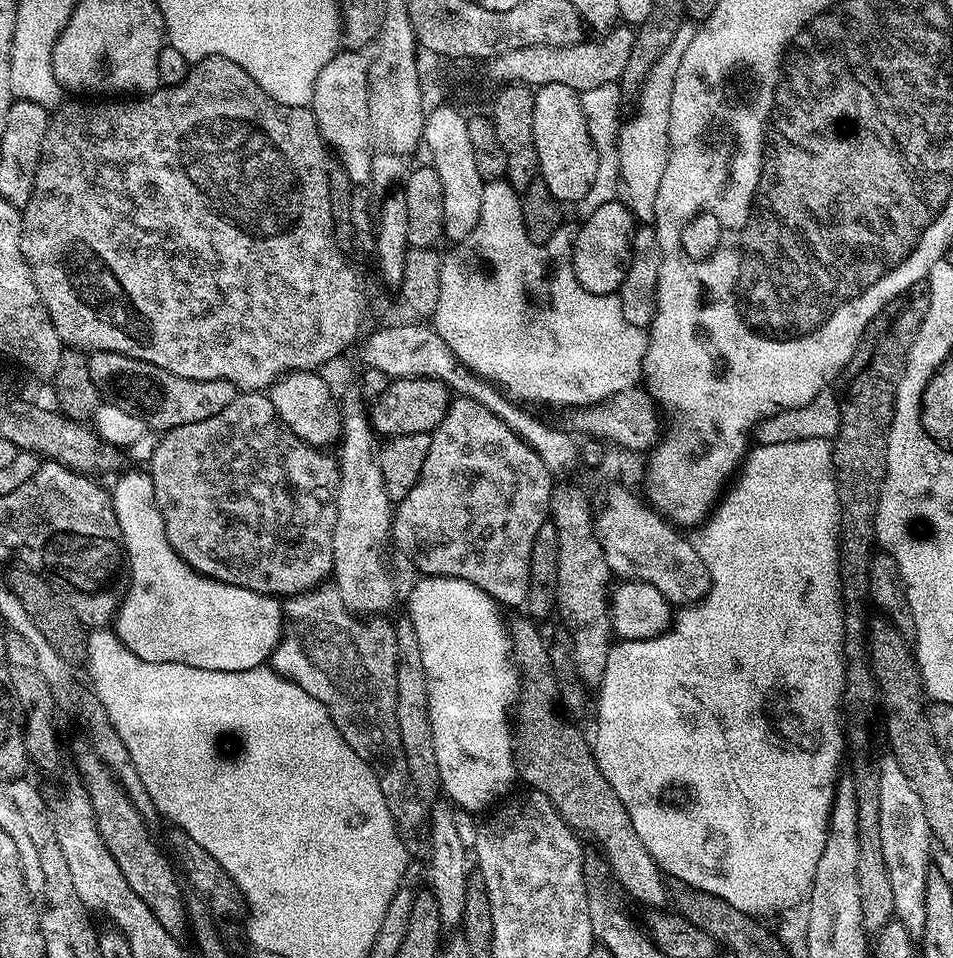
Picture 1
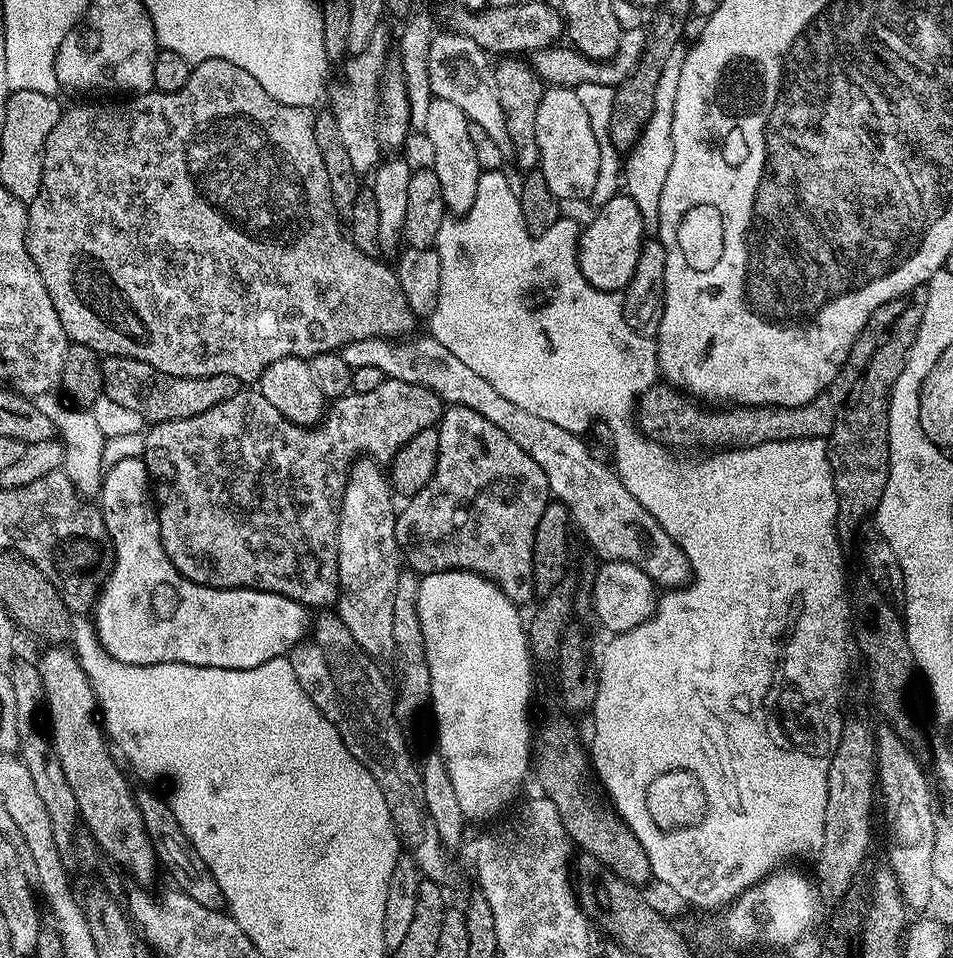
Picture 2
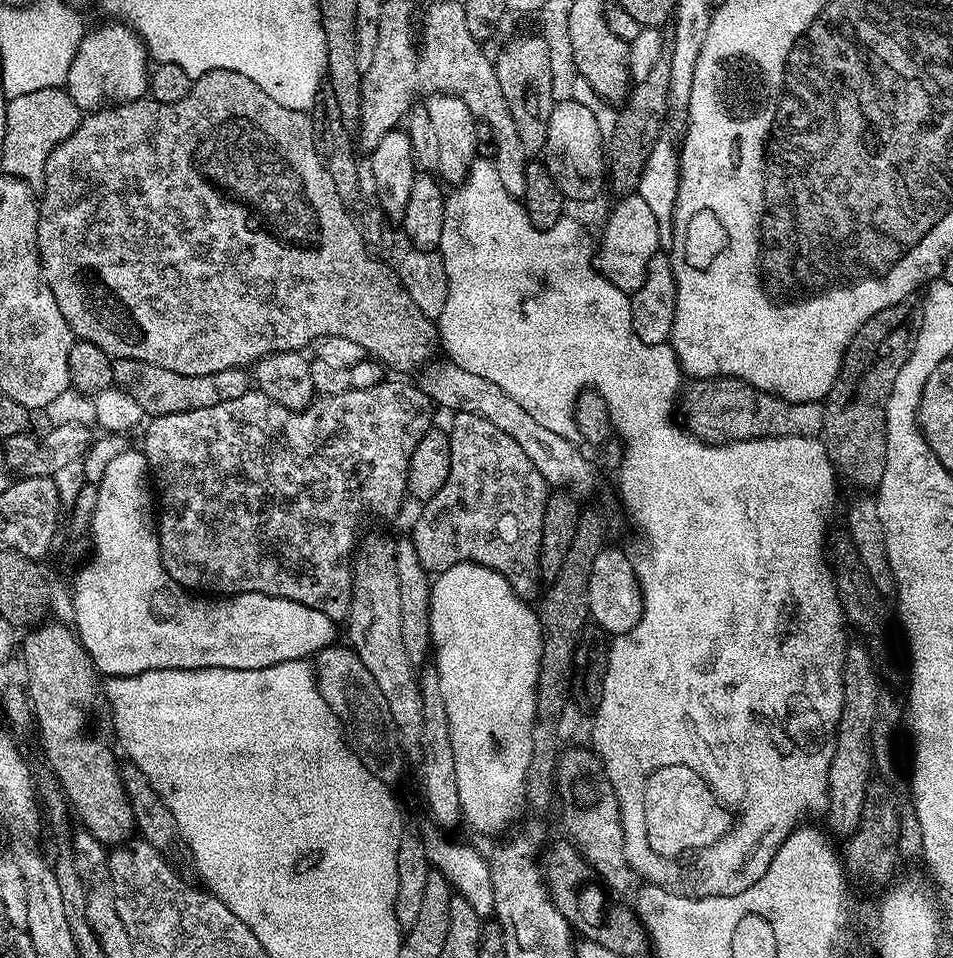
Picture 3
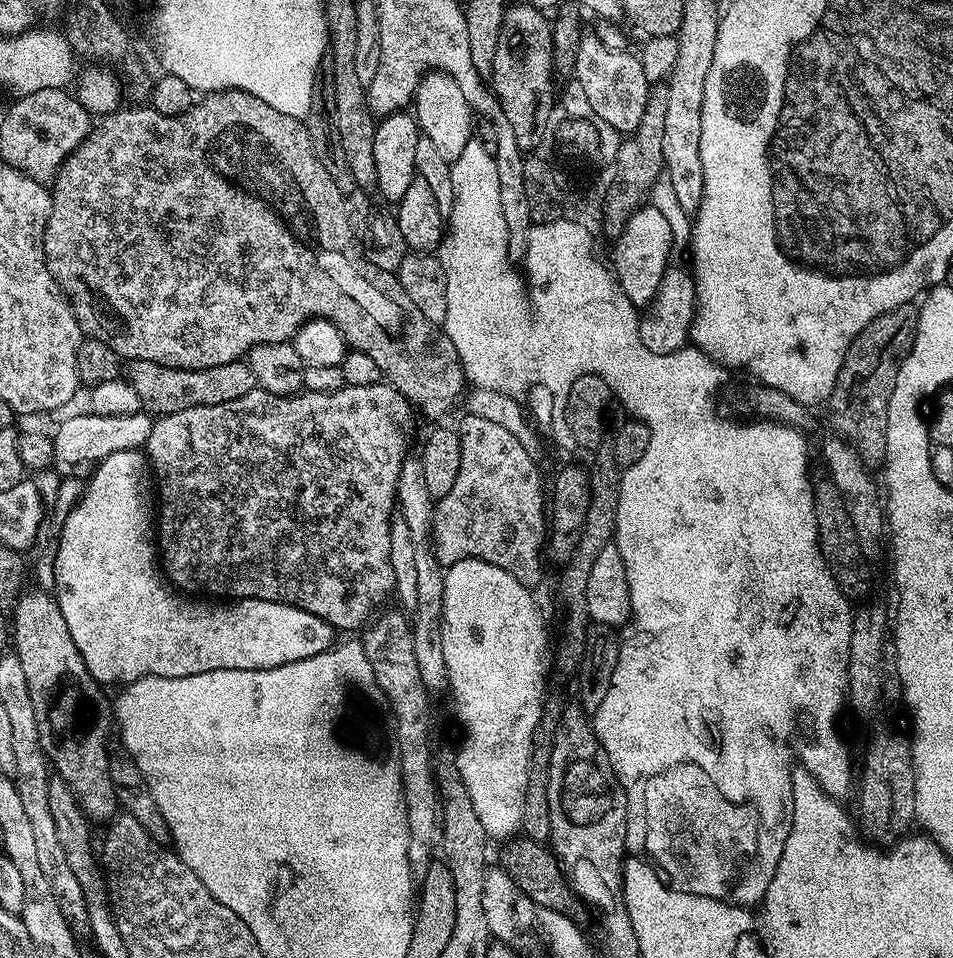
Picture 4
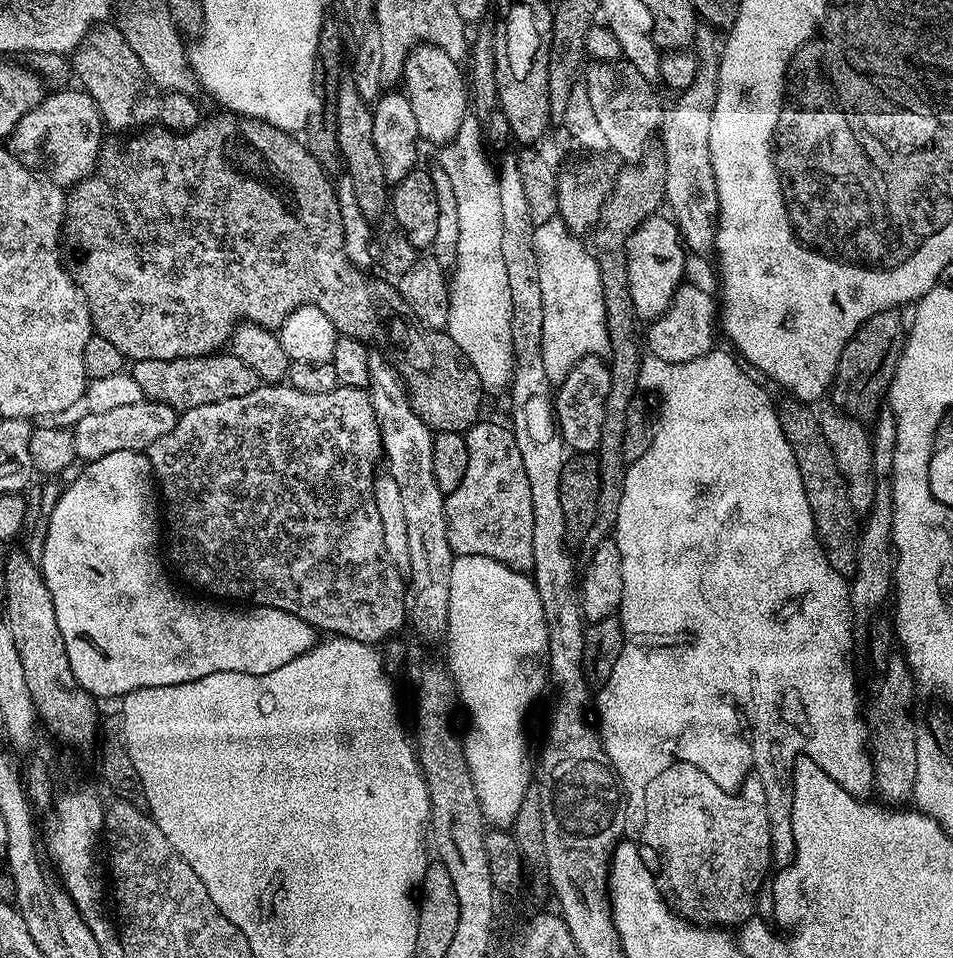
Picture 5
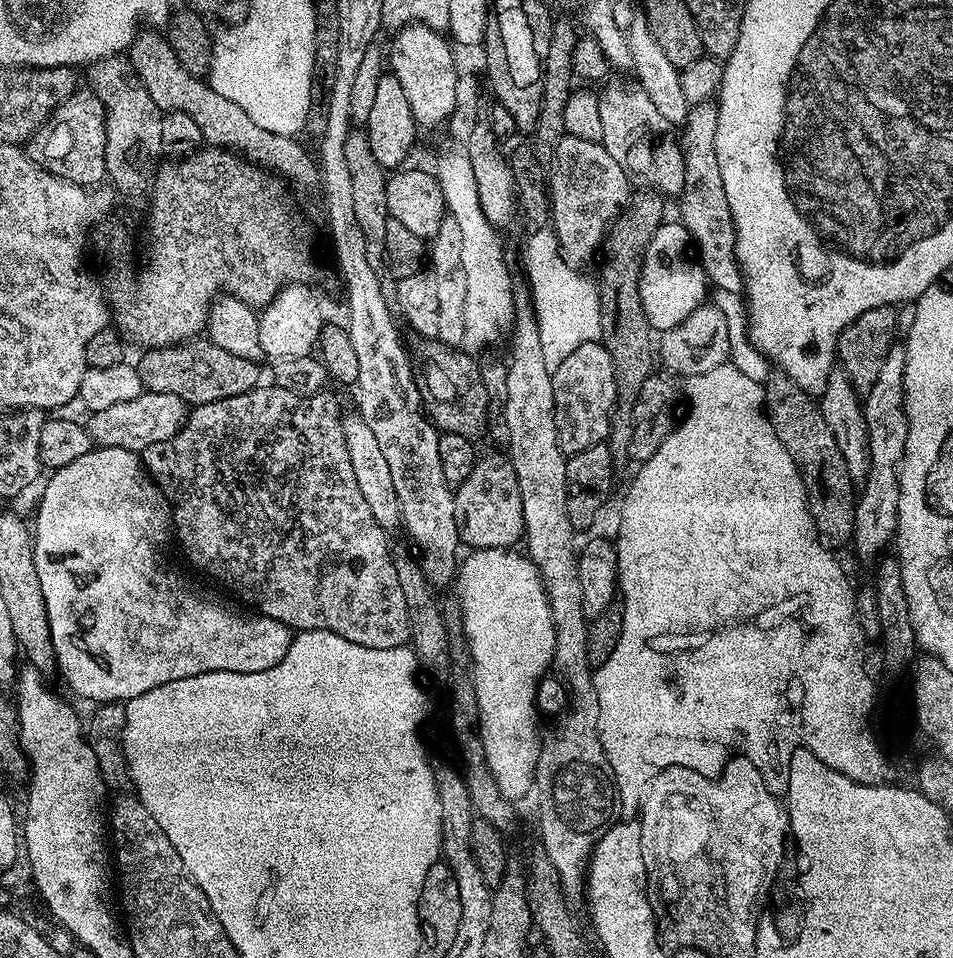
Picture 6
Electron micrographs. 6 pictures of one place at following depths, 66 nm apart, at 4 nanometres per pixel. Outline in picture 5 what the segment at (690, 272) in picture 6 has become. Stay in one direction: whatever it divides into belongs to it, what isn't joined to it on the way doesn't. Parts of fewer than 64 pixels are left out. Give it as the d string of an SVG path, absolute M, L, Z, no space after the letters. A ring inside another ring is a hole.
M664 214L652 216L642 222L642 226L638 226L638 230L629 238L626 251L626 278L630 286L630 302L634 302L634 310L641 321L654 321L670 307L674 294L686 280L686 245L679 228L676 227L676 221Z

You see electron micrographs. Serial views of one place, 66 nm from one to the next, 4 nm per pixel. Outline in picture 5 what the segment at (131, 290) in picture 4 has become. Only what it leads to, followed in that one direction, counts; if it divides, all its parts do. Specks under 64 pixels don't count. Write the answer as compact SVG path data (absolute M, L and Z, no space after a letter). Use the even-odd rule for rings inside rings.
M223 114L224 116L212 116L209 118L201 119L200 123L195 128L191 128L188 132L169 132L167 128L163 126L152 126L147 130L137 131L135 134L129 135L128 142L124 148L108 148L109 146L101 147L100 159L96 161L96 167L88 173L84 179L78 181L78 183L71 185L70 191L67 193L64 202L64 230L62 233L62 244L65 249L68 248L72 251L72 264L70 260L70 271L72 278L76 282L76 287L80 289L80 292L84 295L84 300L88 303L88 309L92 315L92 327L95 335L106 338L106 342L111 342L112 345L118 346L118 350L122 350L122 354L132 362L137 360L145 360L146 358L158 358L159 360L173 360L174 358L194 358L195 356L210 356L213 352L219 352L229 343L232 335L232 329L241 322L247 322L250 324L257 324L263 328L269 330L279 329L280 325L283 324L284 319L294 311L295 308L300 308L304 304L309 304L315 308L320 308L322 314L326 314L326 318L330 318L330 322L335 326L337 333L342 336L353 336L355 340L363 340L365 342L371 342L374 340L385 340L388 344L400 344L400 348L393 350L390 353L391 359L394 361L394 367L399 372L400 379L407 388L408 397L411 400L414 414L418 416L426 424L433 433L437 432L458 432L465 433L468 431L468 427L475 424L478 417L481 415L480 403L483 402L484 396L486 396L486 389L482 386L482 382L478 378L478 374L468 364L467 358L462 354L462 350L458 350L458 346L454 342L454 338L448 336L447 331L444 330L429 330L408 311L408 305L404 303L404 299L400 297L399 291L395 287L392 288L387 279L380 278L380 281L367 280L365 273L361 269L348 260L346 250L343 246L343 230L342 222L339 216L339 203L336 200L336 190L333 183L329 180L326 173L326 169L321 166L320 163L310 154L307 143L303 139L297 138L291 132L283 132L280 128L270 126L265 120L254 120L250 116L241 116L239 114Z

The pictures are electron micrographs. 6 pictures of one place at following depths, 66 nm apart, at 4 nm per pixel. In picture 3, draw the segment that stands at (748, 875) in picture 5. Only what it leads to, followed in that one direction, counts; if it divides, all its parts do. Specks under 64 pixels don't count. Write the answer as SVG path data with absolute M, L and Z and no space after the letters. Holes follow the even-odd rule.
M681 764L660 767L648 776L643 790L644 821L646 822L647 841L660 856L677 858L676 856L690 850L696 852L701 848L711 847L727 835L732 826L731 813L723 801L716 798L705 780L707 779L703 773L696 772L692 767Z

